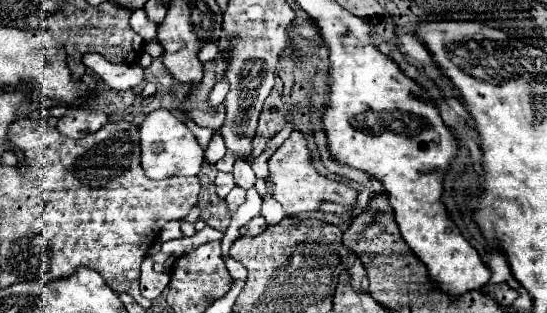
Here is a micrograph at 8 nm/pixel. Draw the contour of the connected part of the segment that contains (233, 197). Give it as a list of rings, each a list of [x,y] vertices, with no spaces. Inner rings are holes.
[[[234,187],[234,189],[228,193],[228,197],[226,197],[228,211],[230,211],[230,213],[234,213],[234,211],[244,203],[244,199],[246,199],[246,191],[244,191],[244,189],[240,189],[240,187]]]

